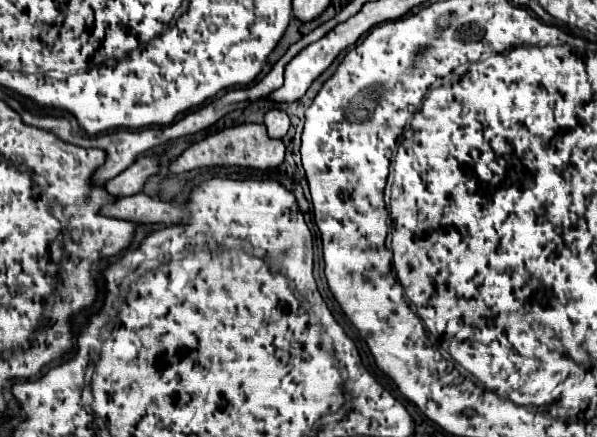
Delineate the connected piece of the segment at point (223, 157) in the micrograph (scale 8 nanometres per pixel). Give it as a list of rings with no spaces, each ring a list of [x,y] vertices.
[[[242,124],[236,128],[224,128],[196,144],[192,144],[188,150],[182,152],[180,158],[176,158],[170,166],[172,172],[182,174],[196,168],[206,166],[240,166],[240,168],[256,168],[256,170],[272,170],[278,168],[284,162],[284,142],[274,140],[266,134],[264,124]]]

